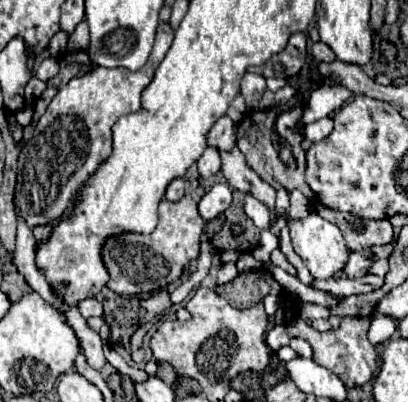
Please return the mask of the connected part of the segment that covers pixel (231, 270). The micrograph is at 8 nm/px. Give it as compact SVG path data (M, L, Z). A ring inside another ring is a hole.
M226 263L226 265L222 265L220 271L218 271L218 283L228 283L228 281L232 281L236 275L238 275L236 263Z

